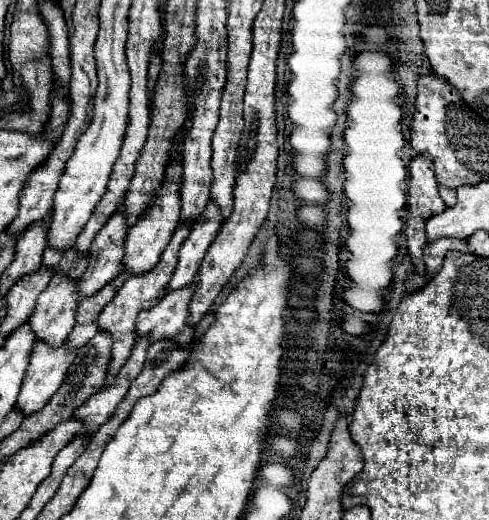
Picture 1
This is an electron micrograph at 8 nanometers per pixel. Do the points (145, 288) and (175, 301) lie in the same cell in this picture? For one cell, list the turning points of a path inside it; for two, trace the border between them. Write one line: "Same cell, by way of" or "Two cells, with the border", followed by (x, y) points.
Two cells, with the border (138, 338), (136, 334), (136, 318), (138, 317), (138, 314), (142, 312), (142, 310), (150, 310), (150, 308), (153, 308), (168, 292)

